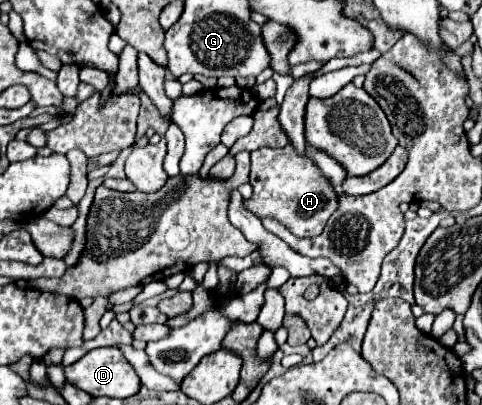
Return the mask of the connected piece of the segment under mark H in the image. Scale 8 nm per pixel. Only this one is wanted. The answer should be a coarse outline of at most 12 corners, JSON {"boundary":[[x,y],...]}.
{"boundary":[[290,144],[250,154],[244,206],[298,238],[338,206],[330,182]]}

